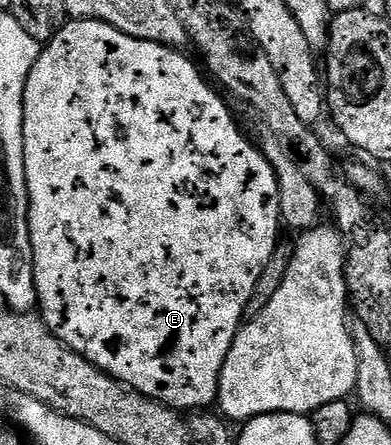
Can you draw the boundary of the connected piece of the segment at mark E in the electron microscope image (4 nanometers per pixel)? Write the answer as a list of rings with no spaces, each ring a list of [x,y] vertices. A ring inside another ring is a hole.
[[[74,19],[67,22],[66,26],[60,28],[49,43],[39,50],[36,65],[32,65],[32,73],[28,73],[28,81],[24,85],[22,132],[24,133],[24,157],[26,158],[26,192],[30,198],[30,244],[34,254],[34,284],[38,294],[37,310],[48,325],[48,329],[52,329],[54,336],[60,341],[64,341],[64,345],[68,345],[73,351],[80,353],[88,362],[96,365],[104,373],[108,373],[119,383],[123,383],[124,386],[130,387],[133,391],[139,391],[144,397],[155,399],[157,403],[163,403],[165,407],[172,407],[179,413],[193,413],[213,408],[217,404],[220,373],[224,361],[228,357],[228,349],[232,349],[232,341],[237,337],[238,328],[244,322],[246,306],[252,297],[252,289],[256,289],[256,280],[259,279],[260,272],[264,270],[264,265],[268,265],[275,248],[280,245],[278,227],[280,228],[282,223],[282,214],[280,213],[280,193],[272,167],[268,165],[268,161],[262,156],[257,146],[248,138],[247,132],[238,128],[238,123],[234,120],[229,105],[210,88],[211,80],[207,78],[204,71],[204,76],[202,76],[201,69],[188,56],[182,54],[186,53],[152,41],[128,37],[124,33],[120,33],[120,29],[95,19]]]

